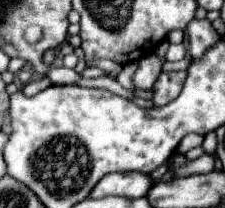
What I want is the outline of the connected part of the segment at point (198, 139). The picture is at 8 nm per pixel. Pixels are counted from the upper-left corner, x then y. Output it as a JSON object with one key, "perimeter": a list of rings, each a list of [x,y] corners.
{"perimeter":[[[192,133],[190,135],[187,135],[181,140],[176,151],[177,153],[184,155],[192,148],[201,146],[203,139],[204,137],[199,134]]]}

